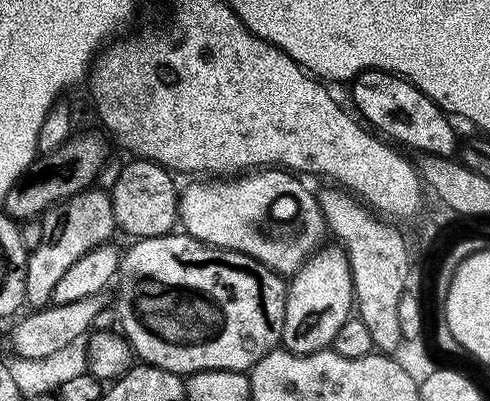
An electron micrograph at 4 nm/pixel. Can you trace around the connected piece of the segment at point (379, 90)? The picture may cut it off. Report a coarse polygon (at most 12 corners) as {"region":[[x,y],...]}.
{"region":[[404,77],[351,81],[365,125],[397,145],[451,157],[453,121]]}

